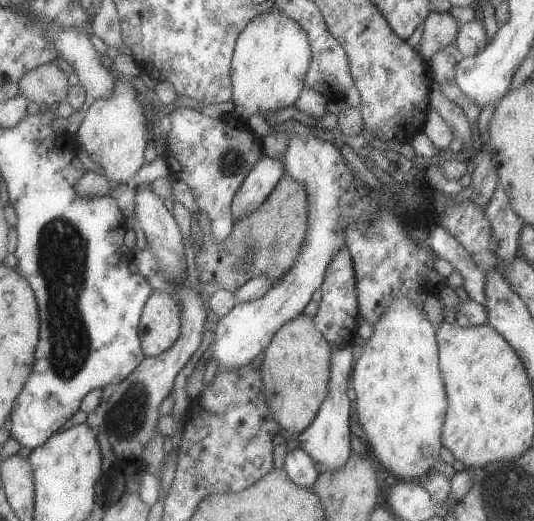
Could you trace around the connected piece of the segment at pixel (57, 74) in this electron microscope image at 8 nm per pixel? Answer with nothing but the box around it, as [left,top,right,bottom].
[19,60,68,106]

